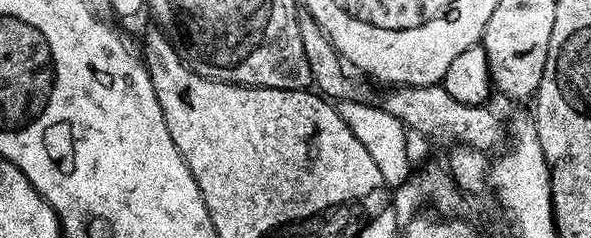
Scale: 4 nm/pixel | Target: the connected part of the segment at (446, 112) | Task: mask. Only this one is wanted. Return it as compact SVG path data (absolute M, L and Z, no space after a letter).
M444 84L399 85L386 88L384 92L385 98L379 101L382 109L399 119L407 130L414 129L425 136L434 146L466 144L467 147L492 151L500 150L506 140L507 125L501 122L499 114L492 113L485 105L468 105L459 103L459 99L451 99Z

